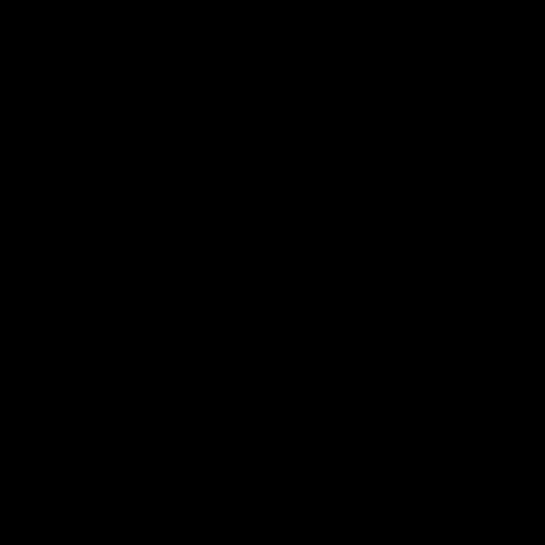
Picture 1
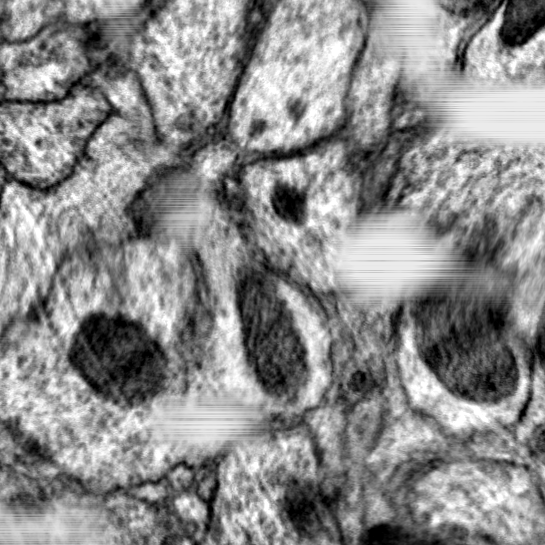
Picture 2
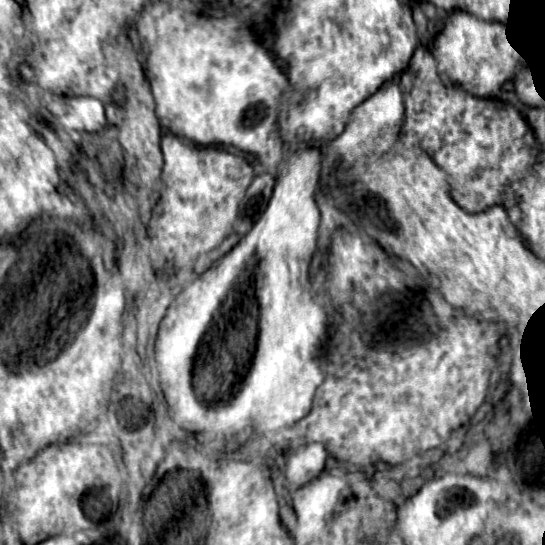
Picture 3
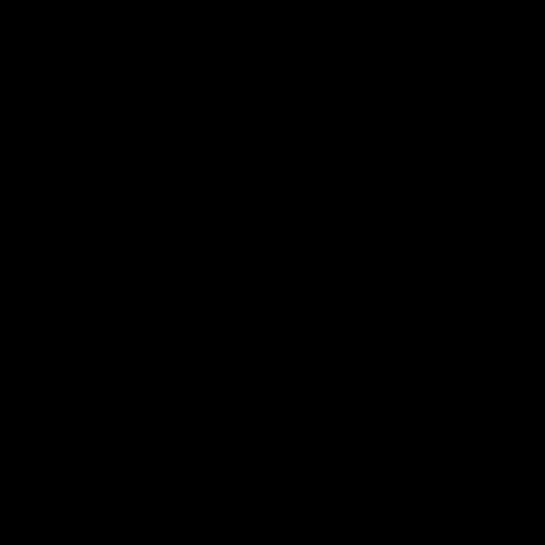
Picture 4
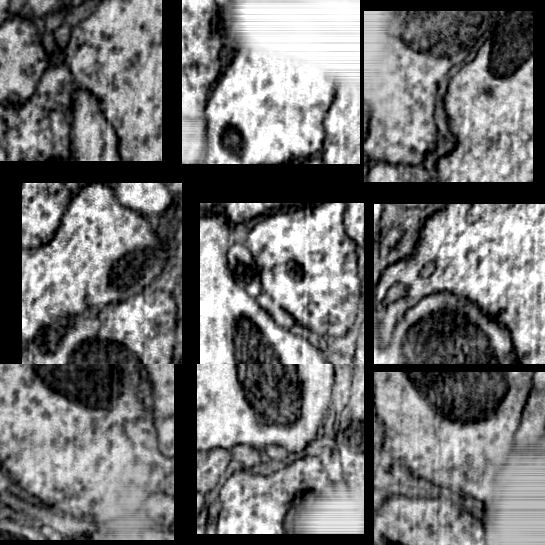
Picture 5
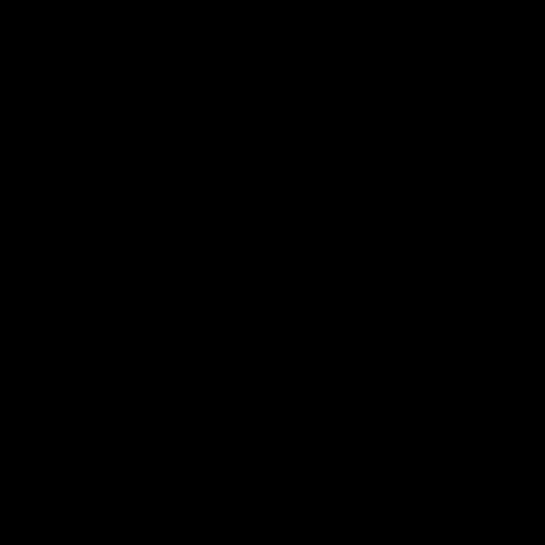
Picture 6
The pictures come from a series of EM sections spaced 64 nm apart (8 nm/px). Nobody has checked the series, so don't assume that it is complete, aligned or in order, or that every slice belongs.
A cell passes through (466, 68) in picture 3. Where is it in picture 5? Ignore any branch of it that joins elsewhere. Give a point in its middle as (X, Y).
(4, 64)

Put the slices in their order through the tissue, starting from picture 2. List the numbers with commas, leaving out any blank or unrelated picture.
2, 5, 3

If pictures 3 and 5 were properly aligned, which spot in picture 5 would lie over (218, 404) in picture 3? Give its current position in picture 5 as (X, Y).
(273, 427)

